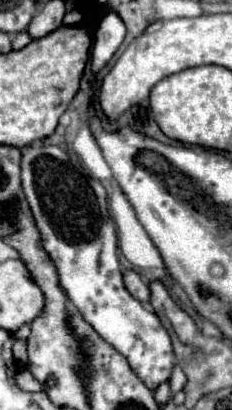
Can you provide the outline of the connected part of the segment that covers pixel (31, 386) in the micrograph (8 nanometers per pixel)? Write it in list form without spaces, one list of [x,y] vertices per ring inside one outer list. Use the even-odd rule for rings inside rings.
[[[20,369],[20,371],[16,373],[16,383],[18,383],[18,387],[20,387],[22,391],[28,391],[28,393],[40,391],[40,383],[34,379],[34,375],[32,375],[28,369]]]

